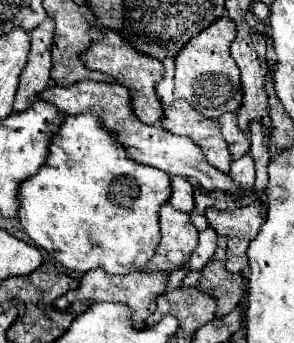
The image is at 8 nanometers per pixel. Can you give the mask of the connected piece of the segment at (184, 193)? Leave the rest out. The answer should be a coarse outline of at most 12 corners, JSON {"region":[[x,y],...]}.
{"region":[[184,177],[172,179],[170,203],[190,213],[194,209],[192,185]]}

